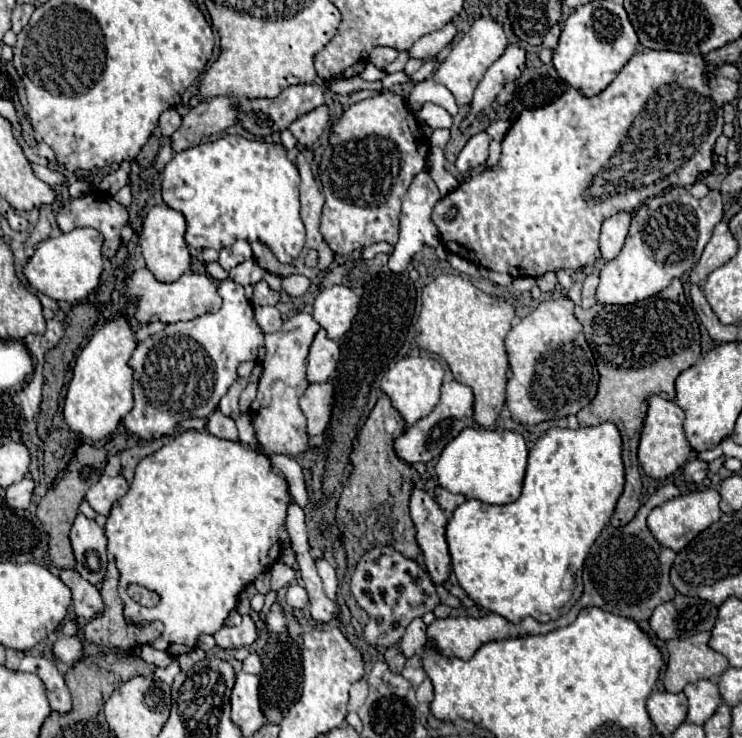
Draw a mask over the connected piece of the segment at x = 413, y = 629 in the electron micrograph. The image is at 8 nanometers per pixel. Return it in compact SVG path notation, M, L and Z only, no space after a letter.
M413 619L401 639L401 651L405 657L411 657L423 649L427 643L427 625L421 619Z

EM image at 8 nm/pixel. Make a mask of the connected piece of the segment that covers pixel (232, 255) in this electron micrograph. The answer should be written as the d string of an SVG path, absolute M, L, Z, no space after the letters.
M239 239L239 241L235 241L233 245L229 245L229 247L225 247L221 253L219 253L219 265L223 267L223 269L233 269L233 267L237 267L239 263L243 263L243 261L247 261L247 259L253 259L253 255L251 255L251 245L247 243L247 241L243 241L243 239Z

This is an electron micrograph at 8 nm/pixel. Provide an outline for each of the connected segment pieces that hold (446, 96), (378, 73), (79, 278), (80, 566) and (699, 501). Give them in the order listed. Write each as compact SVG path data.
M431 77L413 87L407 103L409 103L409 107L421 107L423 103L435 103L435 105L441 105L443 109L447 109L451 115L457 115L459 110L451 91L443 85L439 85L437 81L433 81Z
M368 63L360 74L361 78L370 82L382 80L386 75L385 70L379 70L371 63Z
M75 229L69 233L61 233L59 237L45 239L37 245L35 255L25 265L23 273L27 281L47 297L55 301L69 301L71 305L87 299L91 291L97 289L101 273L103 273L103 235L95 229Z
M79 513L69 537L77 561L75 569L83 579L99 585L107 573L107 537L103 527Z
M703 489L703 491L689 491L683 493L651 511L647 517L647 527L651 529L653 537L663 545L673 551L681 551L695 535L699 535L703 529L707 529L711 523L717 523L721 519L721 509L719 509L721 495L715 489Z

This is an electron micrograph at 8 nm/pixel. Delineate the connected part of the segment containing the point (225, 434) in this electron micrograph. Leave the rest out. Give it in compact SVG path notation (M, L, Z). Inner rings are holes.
M215 409L215 411L207 417L207 431L213 433L215 437L221 437L221 439L239 441L239 439L237 439L235 421L233 421L231 417L225 417L219 409Z

